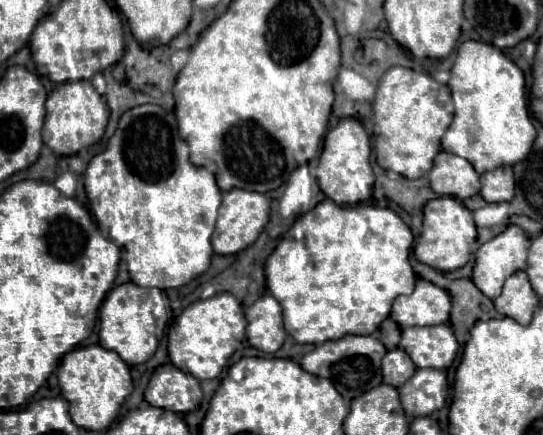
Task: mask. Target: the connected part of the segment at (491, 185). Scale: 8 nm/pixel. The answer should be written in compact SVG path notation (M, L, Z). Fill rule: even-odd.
M498 167L496 171L486 171L480 175L482 191L480 195L488 203L510 201L514 195L514 171L512 167Z

